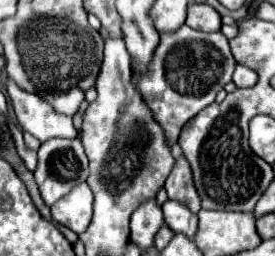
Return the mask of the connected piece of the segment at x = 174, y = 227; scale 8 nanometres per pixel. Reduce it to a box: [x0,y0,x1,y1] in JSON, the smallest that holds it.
[163,201,197,239]

